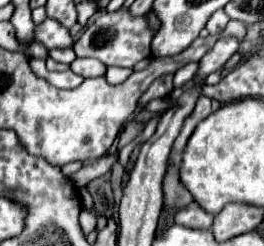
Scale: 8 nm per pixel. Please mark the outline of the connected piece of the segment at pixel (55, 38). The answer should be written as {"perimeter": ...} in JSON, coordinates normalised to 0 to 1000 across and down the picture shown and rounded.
{"perimeter":[[[159,85],[152,102],[136,102],[129,118],[129,150],[91,175],[91,191],[106,191],[114,175],[159,175],[174,191],[174,207],[197,207],[197,199],[220,199],[220,191],[273,191],[280,167],[258,134],[250,110],[220,102],[212,85]]]}

